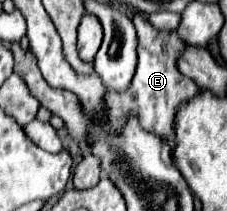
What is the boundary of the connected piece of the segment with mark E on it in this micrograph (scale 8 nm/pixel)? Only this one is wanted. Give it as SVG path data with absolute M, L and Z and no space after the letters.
M145 16L133 18L133 24L135 24L135 30L137 30L137 38L139 38L137 72L135 72L131 86L125 92L119 92L119 94L107 92L105 94L105 102L109 106L111 128L117 132L123 126L127 112L135 112L145 130L161 134L167 140L167 144L173 146L175 110L183 100L189 100L191 96L195 96L199 92L197 84L191 78L183 76L175 66L175 60L181 56L185 42L181 42L177 34L161 34L159 30L153 30L151 24L145 20Z

